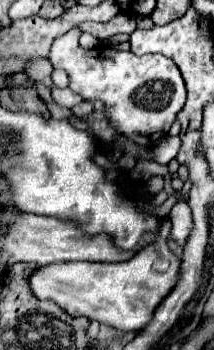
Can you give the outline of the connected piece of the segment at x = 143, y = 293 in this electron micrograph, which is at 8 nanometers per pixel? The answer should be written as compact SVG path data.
M163 219L157 242L125 262L59 262L41 266L31 276L33 294L39 300L57 302L69 316L87 316L121 332L137 334L149 324L161 300L179 280L181 260L167 246L170 230L170 219Z

